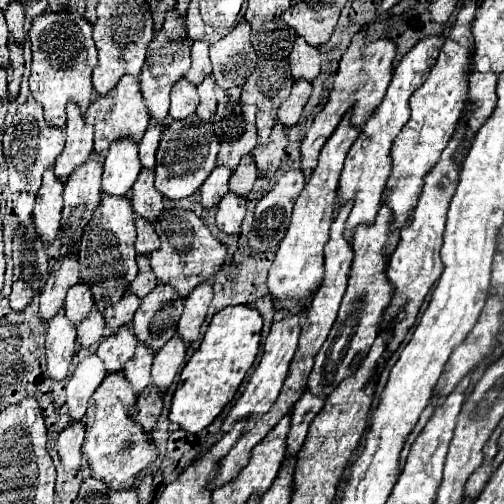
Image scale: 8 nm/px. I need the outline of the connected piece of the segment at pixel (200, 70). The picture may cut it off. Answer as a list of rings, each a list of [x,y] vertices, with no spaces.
[[[194,42],[192,44],[192,66],[184,78],[198,86],[206,76],[210,76],[210,72],[212,72],[212,64],[208,58],[208,44]]]

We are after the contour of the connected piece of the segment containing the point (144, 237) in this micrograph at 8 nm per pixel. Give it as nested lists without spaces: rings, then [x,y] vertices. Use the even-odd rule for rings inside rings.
[[[138,216],[136,218],[136,230],[138,230],[138,236],[136,236],[136,252],[138,254],[150,254],[160,246],[160,240],[154,232],[154,226],[148,224],[148,220]]]

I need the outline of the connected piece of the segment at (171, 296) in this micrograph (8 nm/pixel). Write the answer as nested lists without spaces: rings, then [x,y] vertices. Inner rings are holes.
[[[158,284],[154,288],[154,292],[148,294],[142,300],[140,308],[136,310],[132,330],[134,330],[136,338],[138,338],[138,342],[146,344],[152,352],[158,352],[176,334],[176,324],[178,324],[178,320],[182,316],[182,308],[184,308],[184,304],[182,304],[180,296],[176,296],[176,292],[172,292],[172,288],[168,288],[166,284]]]

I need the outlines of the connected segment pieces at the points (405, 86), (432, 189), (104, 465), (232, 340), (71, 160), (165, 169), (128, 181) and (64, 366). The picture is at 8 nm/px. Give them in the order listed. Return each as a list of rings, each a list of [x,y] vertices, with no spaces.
[[[444,34],[442,36],[426,36],[426,38],[418,40],[408,50],[408,54],[394,68],[394,76],[392,76],[392,82],[388,86],[388,92],[386,92],[382,104],[374,110],[370,120],[364,124],[362,134],[352,144],[352,148],[350,148],[350,152],[346,156],[344,170],[342,170],[342,176],[340,176],[338,202],[344,204],[344,200],[354,200],[354,208],[352,208],[352,212],[348,216],[348,228],[346,228],[346,234],[350,238],[352,238],[354,228],[358,224],[372,222],[376,218],[376,212],[378,212],[380,200],[382,200],[382,192],[386,190],[386,182],[388,182],[388,176],[392,172],[390,148],[392,148],[394,138],[398,136],[398,132],[402,130],[402,126],[408,122],[408,116],[410,116],[408,98],[428,78],[428,74],[430,74],[432,66],[436,64],[436,58],[438,58],[444,42],[446,42]]]
[[[462,116],[462,120],[458,122],[448,146],[444,148],[440,160],[436,162],[436,166],[424,176],[424,186],[422,192],[418,196],[418,204],[414,206],[408,224],[402,228],[400,232],[400,244],[394,250],[390,264],[388,264],[388,280],[394,284],[394,300],[390,302],[388,310],[386,310],[386,318],[382,322],[382,328],[392,322],[392,318],[404,310],[406,318],[394,324],[394,336],[388,340],[388,352],[386,358],[390,358],[390,354],[400,346],[400,342],[404,340],[408,328],[414,324],[416,314],[428,294],[428,290],[432,288],[432,284],[440,278],[442,272],[442,260],[440,260],[440,248],[442,248],[442,238],[444,238],[444,226],[446,226],[446,210],[450,204],[450,198],[458,186],[458,176],[460,176],[460,162],[456,160],[460,146],[466,142],[466,116]]]
[[[106,376],[98,390],[92,394],[86,410],[86,438],[82,444],[82,454],[90,464],[92,476],[106,482],[112,490],[124,490],[138,472],[150,466],[158,452],[152,444],[152,436],[140,428],[140,424],[128,414],[136,404],[136,394],[132,386],[122,376]]]
[[[226,306],[224,310],[214,314],[200,348],[194,352],[194,356],[188,360],[180,374],[178,388],[172,398],[170,422],[180,424],[192,434],[204,430],[208,424],[214,422],[224,406],[236,396],[242,380],[246,378],[250,366],[256,360],[260,348],[260,330],[262,316],[250,306]]]
[[[68,104],[68,120],[64,132],[66,132],[66,146],[54,166],[54,174],[62,182],[66,182],[68,176],[90,158],[94,136],[92,128],[84,124],[82,112],[74,104]]]
[[[196,116],[174,120],[166,126],[156,152],[156,188],[170,200],[182,200],[194,194],[216,166],[218,140],[212,136],[212,122],[202,122]]]
[[[118,140],[112,144],[102,172],[102,194],[108,196],[128,196],[132,184],[140,174],[140,160],[132,140]]]
[[[60,310],[46,330],[46,366],[52,380],[60,382],[68,376],[68,366],[76,352],[76,328],[64,318]]]

